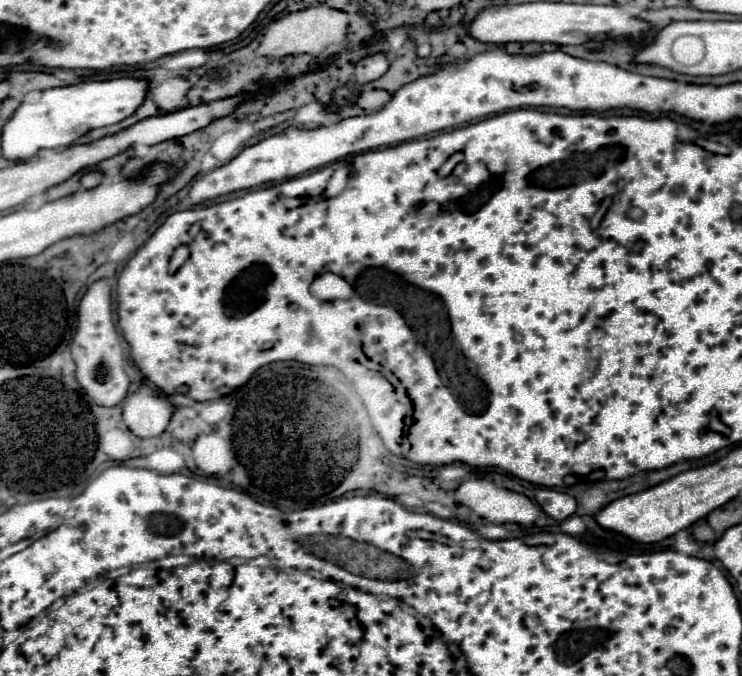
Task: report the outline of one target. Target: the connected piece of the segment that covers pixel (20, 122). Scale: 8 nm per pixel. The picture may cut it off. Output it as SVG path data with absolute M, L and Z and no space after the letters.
M117 77L117 79L107 79L107 81L83 81L77 85L65 85L65 87L53 87L41 93L41 99L35 103L23 103L13 117L7 121L3 127L3 157L9 161L21 161L21 159L31 159L39 149L57 149L75 143L81 135L85 135L91 129L97 127L107 127L113 123L119 123L133 115L141 103L145 101L149 89L147 79L133 79L133 77Z

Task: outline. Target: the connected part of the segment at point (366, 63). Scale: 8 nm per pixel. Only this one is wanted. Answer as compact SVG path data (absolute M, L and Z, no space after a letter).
M376 53L371 55L371 57L365 57L361 59L357 65L355 65L355 83L357 85L365 85L369 81L375 81L379 79L381 75L384 75L387 72L387 57L381 55L381 53Z

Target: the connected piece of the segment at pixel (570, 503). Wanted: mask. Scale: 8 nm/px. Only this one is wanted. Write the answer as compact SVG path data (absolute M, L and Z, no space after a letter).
M539 489L535 493L535 501L541 505L541 509L549 517L553 517L557 521L571 517L577 509L577 501L573 495L563 493L563 491L555 491L555 489Z

